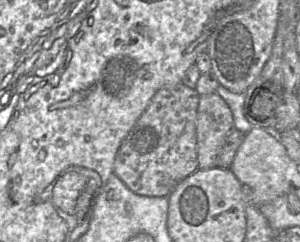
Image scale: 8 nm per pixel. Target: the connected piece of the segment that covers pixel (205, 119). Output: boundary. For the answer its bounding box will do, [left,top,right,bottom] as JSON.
[196,93,234,169]

